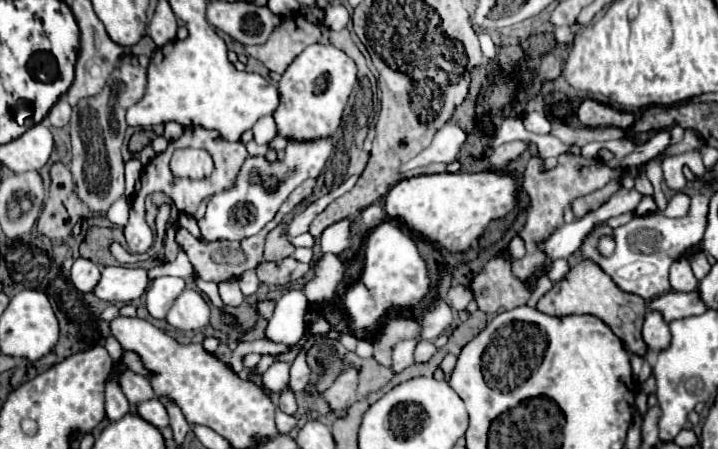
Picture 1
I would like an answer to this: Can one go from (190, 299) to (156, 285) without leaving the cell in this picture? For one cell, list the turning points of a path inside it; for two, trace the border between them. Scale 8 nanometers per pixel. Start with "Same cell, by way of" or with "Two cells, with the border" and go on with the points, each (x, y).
Two cells, with the border (166, 319), (167, 312), (175, 303), (175, 300), (183, 293), (183, 290), (185, 290), (185, 288), (188, 288), (190, 286)

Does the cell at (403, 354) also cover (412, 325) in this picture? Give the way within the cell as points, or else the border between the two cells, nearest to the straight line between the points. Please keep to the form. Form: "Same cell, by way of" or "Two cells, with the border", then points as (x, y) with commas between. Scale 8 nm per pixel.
Two cells, with the border (392, 369), (392, 353), (394, 347), (403, 340), (421, 339)

